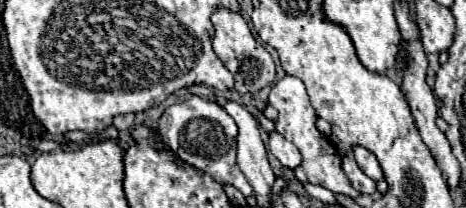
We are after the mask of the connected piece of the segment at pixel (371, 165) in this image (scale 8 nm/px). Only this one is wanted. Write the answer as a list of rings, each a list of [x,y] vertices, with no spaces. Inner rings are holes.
[[[355,146],[355,148],[353,148],[353,154],[355,154],[355,162],[359,164],[359,168],[361,168],[369,178],[373,178],[375,182],[383,180],[383,170],[381,170],[381,166],[379,166],[379,162],[377,162],[377,158],[375,158],[373,152],[369,152],[369,150],[363,148],[363,146]]]

